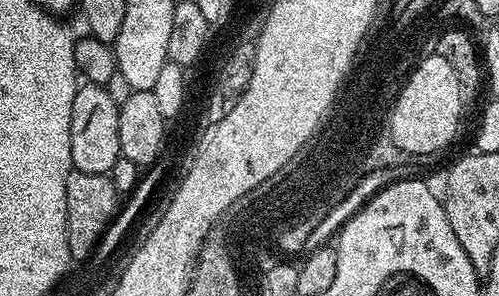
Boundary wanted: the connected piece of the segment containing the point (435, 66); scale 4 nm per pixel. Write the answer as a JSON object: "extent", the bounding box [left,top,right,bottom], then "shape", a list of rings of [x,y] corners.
{"extent":[390,56,465,155],"shape":[[[424,56],[402,82],[390,107],[391,141],[407,155],[409,153],[435,153],[438,149],[445,148],[454,139],[463,112],[465,112],[465,106],[461,99],[457,71],[453,71],[453,67],[444,57]]]}

